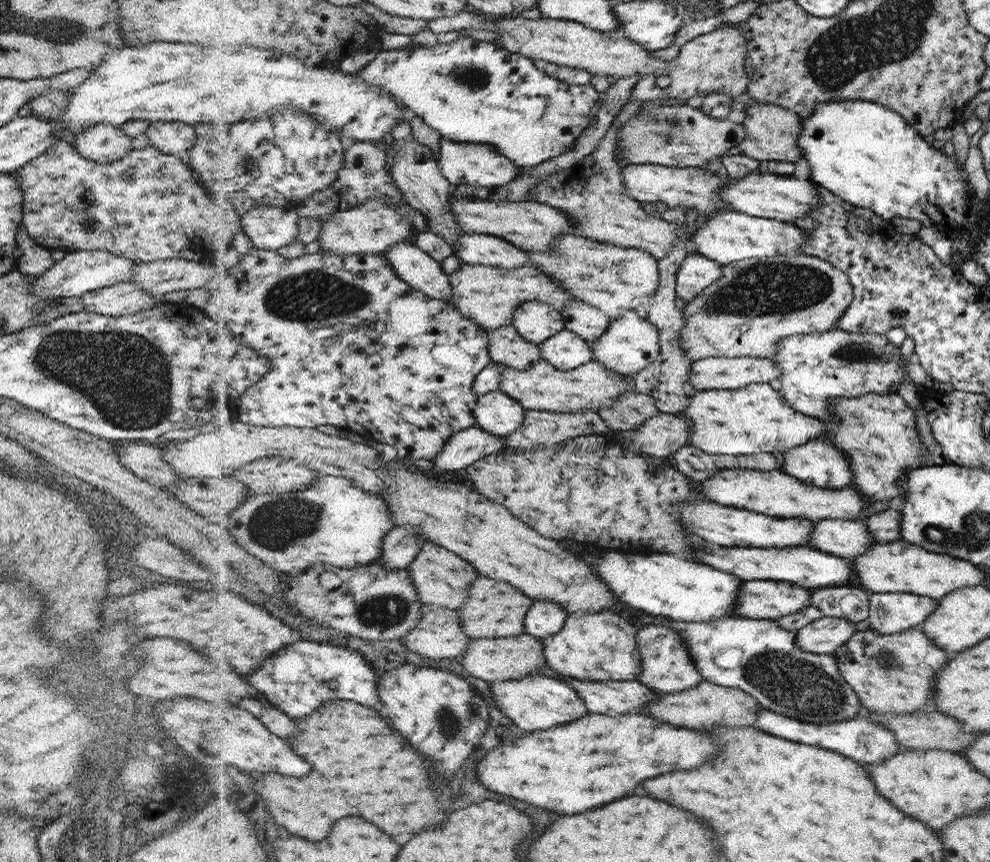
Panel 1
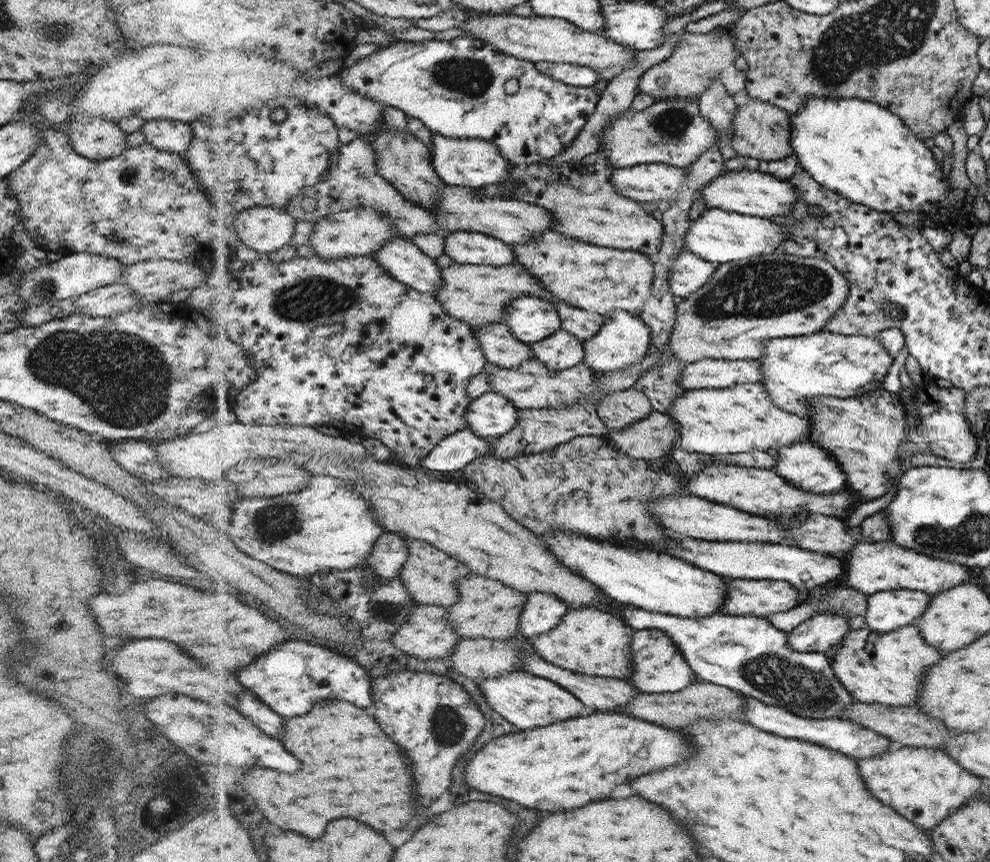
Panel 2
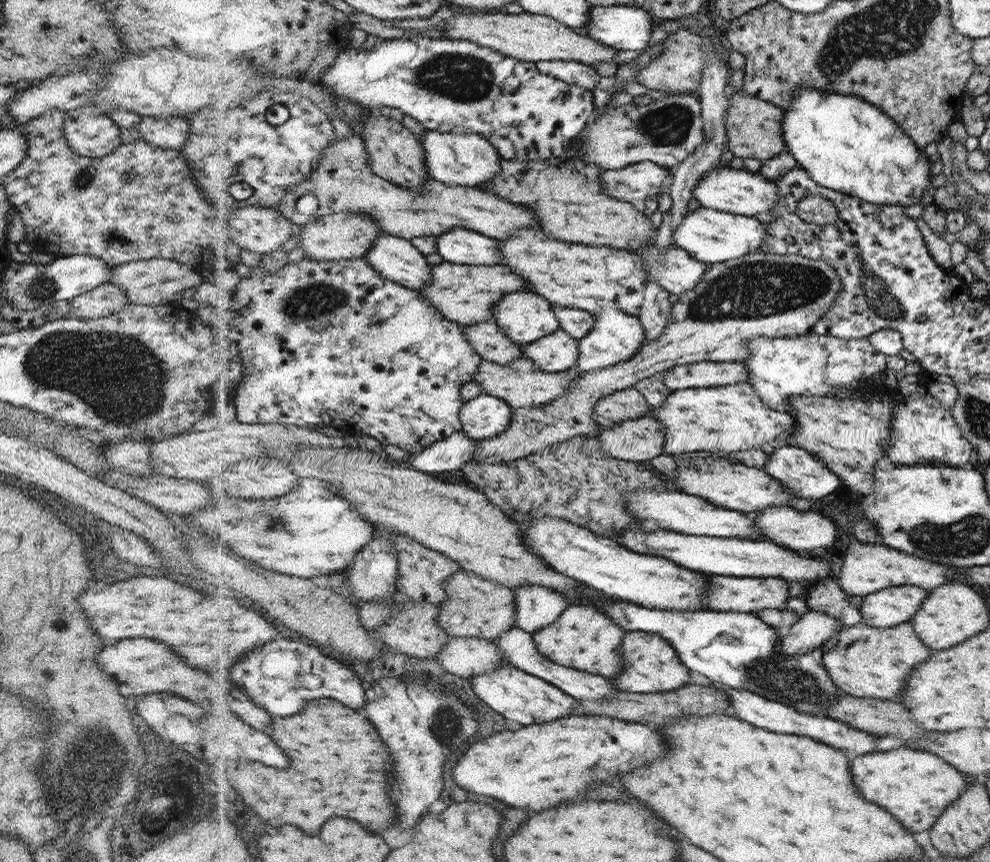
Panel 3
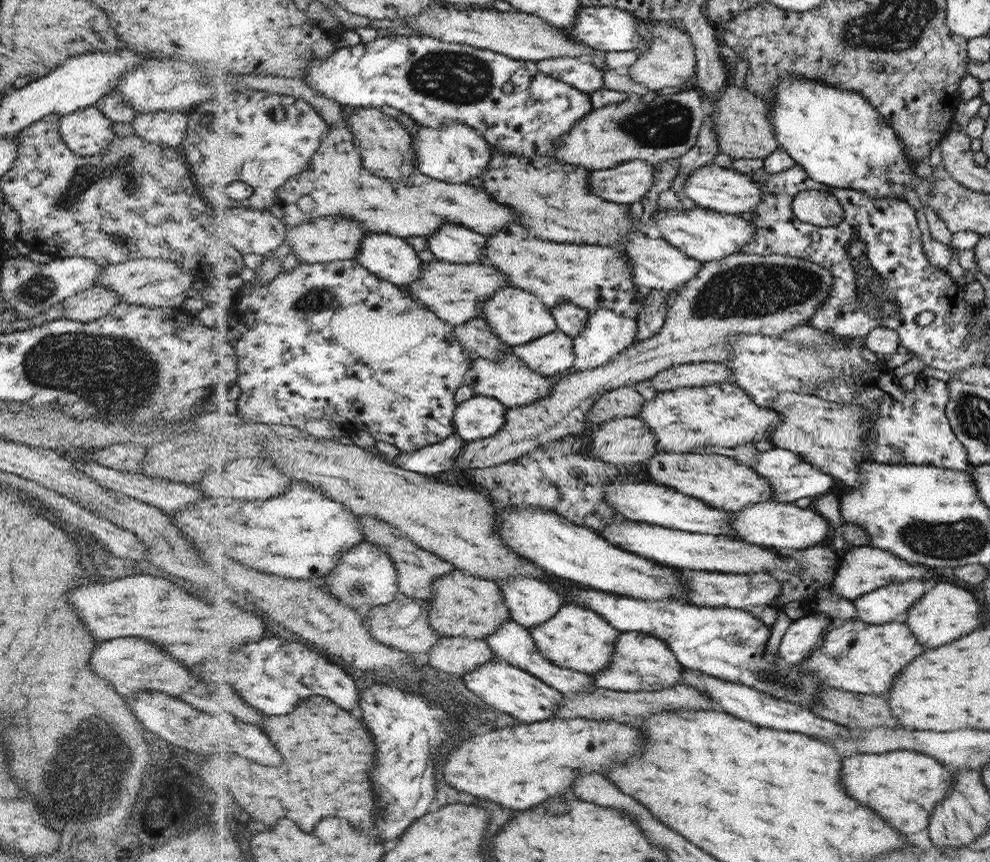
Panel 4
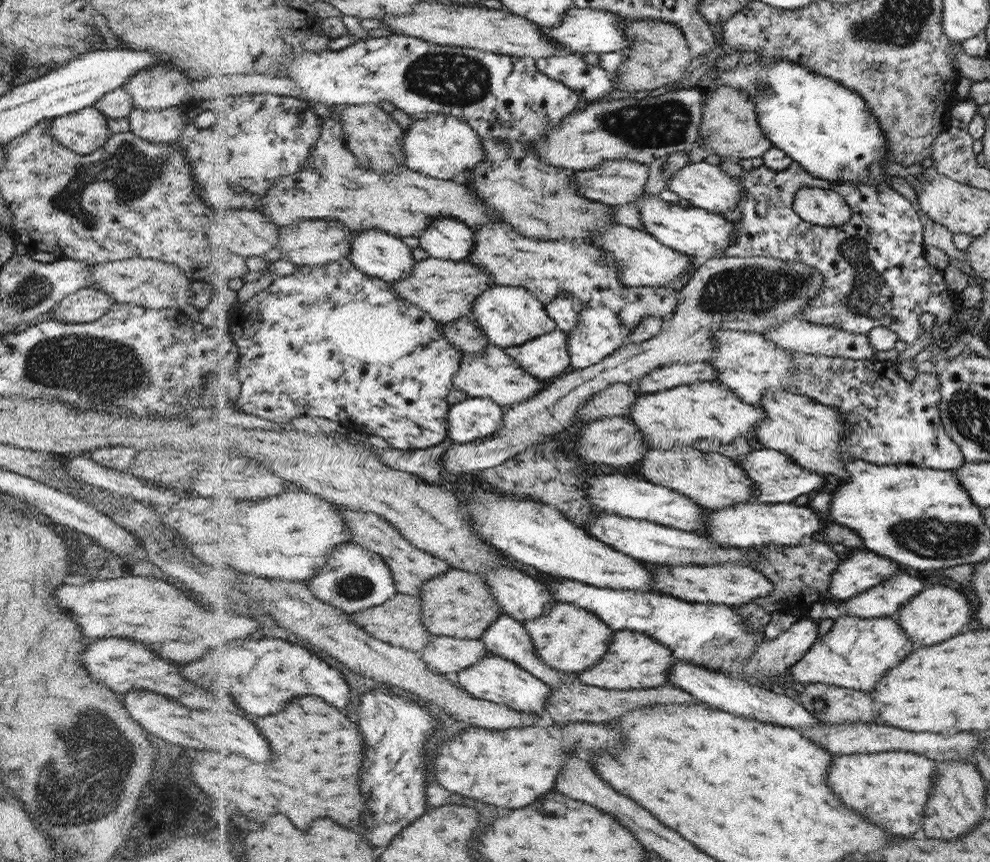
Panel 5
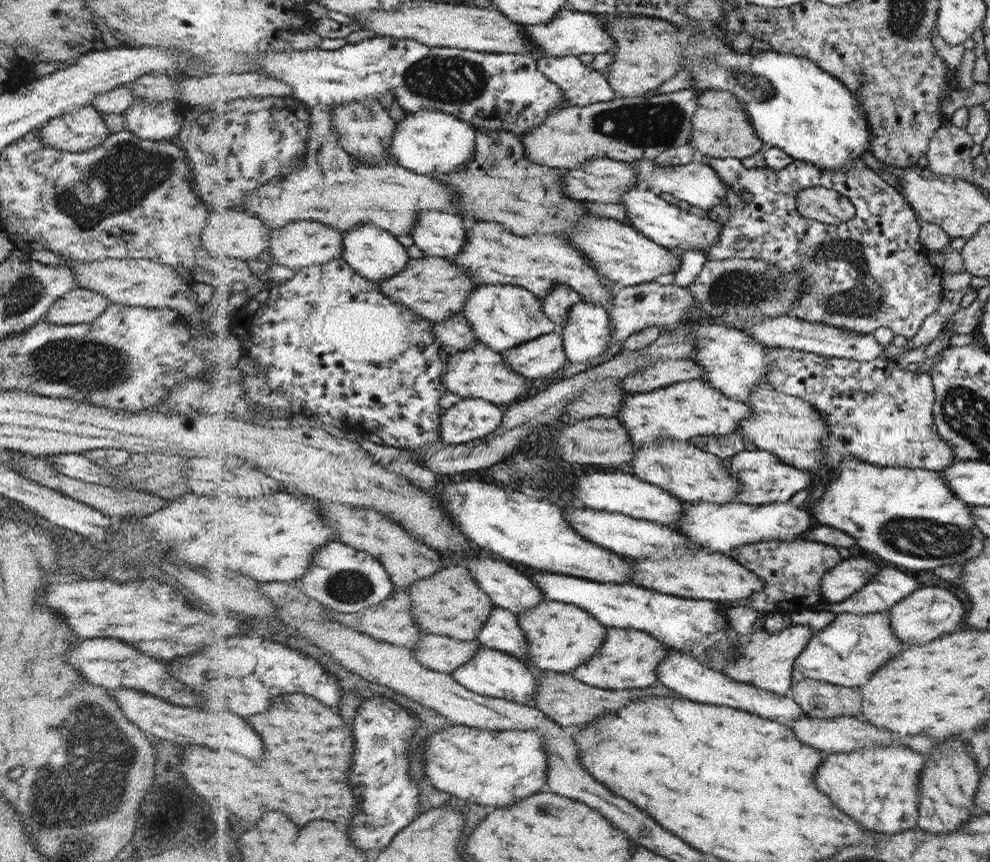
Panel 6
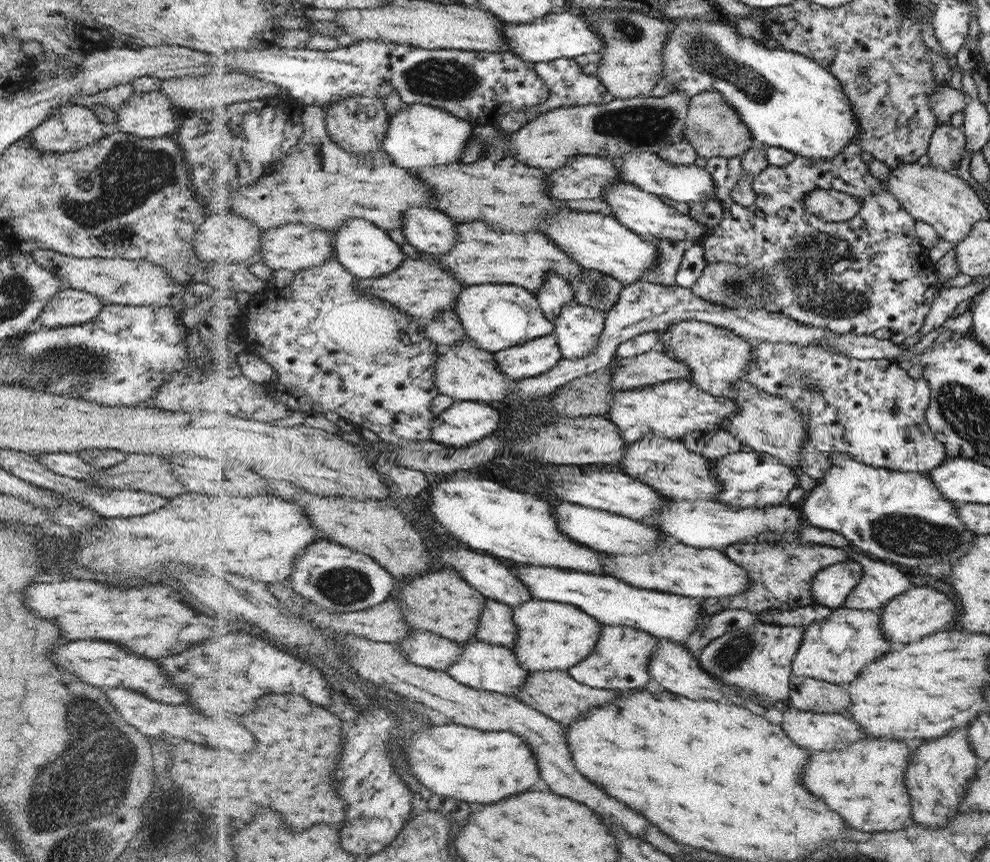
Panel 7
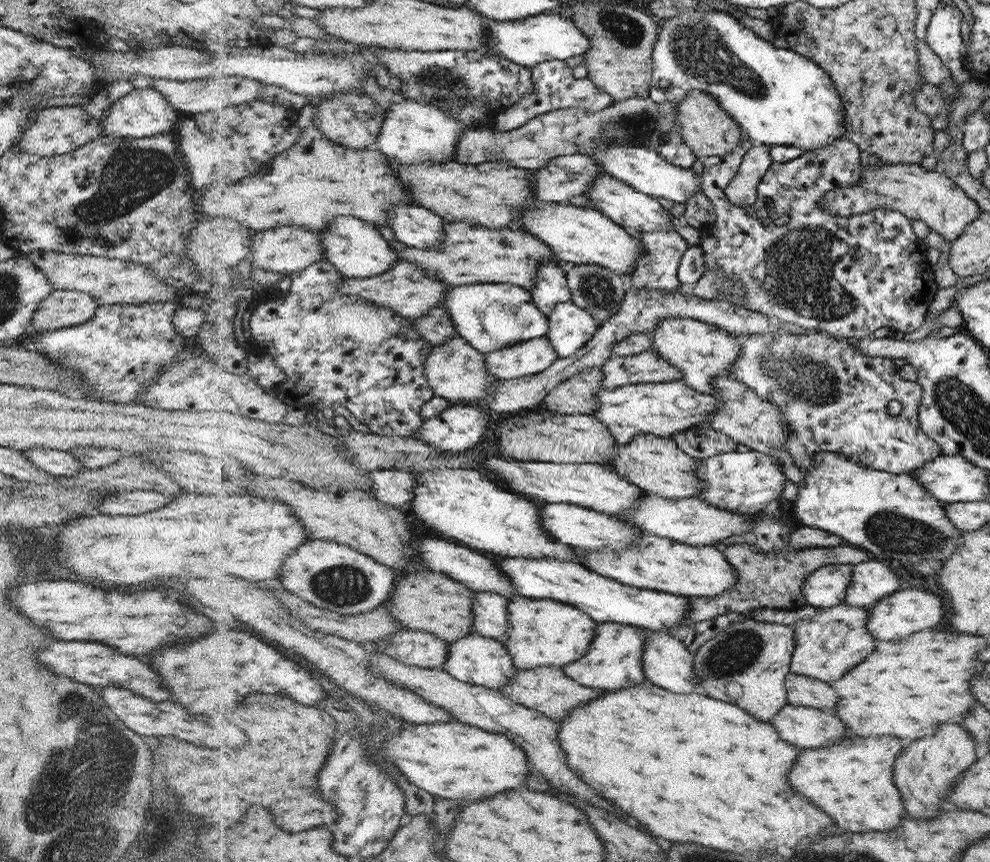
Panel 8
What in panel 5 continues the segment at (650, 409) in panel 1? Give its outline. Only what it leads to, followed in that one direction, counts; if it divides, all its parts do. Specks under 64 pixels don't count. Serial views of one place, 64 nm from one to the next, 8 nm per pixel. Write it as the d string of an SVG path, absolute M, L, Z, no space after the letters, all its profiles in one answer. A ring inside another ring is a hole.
M617 382L589 398L582 412L579 411L579 418L584 423L592 423L604 417L624 417L638 397L630 384Z

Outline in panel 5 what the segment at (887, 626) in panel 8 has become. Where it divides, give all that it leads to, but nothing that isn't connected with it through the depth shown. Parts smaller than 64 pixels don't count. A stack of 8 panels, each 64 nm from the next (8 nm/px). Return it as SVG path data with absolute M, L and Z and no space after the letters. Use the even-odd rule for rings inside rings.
M938 583L929 584L923 592L904 604L895 616L895 620L916 646L934 646L970 628L972 614L974 614L972 604L964 594L950 588L950 584Z

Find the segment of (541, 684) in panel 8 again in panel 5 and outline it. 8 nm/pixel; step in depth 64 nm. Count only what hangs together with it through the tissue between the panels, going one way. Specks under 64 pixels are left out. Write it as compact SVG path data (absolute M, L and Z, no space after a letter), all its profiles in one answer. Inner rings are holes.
M573 680L573 682L565 682L565 684L559 684L559 686L549 687L551 688L551 696L549 696L549 700L544 706L545 710L550 713L554 723L562 725L573 722L614 722L614 720L619 720L619 718L633 710L651 704L702 704L702 702L697 702L687 690L670 684L650 689L621 691L598 688L584 684L579 680Z

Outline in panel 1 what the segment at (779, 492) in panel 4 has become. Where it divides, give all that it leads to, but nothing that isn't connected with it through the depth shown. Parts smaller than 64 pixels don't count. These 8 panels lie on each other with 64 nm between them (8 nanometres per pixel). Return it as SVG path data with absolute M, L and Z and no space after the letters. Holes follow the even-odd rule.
M826 436L796 446L796 449L784 452L783 456L784 464L780 465L780 470L786 474L794 475L802 481L802 484L830 488L830 490L851 486L853 478L851 462L846 459L840 448L836 448L835 442L830 442Z

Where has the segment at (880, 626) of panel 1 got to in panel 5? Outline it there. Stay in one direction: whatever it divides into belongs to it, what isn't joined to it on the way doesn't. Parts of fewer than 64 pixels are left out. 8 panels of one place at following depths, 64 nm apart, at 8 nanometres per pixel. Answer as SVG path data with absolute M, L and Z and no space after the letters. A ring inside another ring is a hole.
M899 572L898 574L893 574L889 580L885 580L878 586L875 586L875 588L871 588L862 594L857 594L855 597L842 601L842 603L839 603L838 605L822 605L821 603L814 602L813 607L810 609L810 616L808 618L838 619L845 614L856 616L858 618L882 618L884 616L893 617L898 614L899 609L904 604L907 604L911 598L916 597L918 593L923 592L925 588L926 586L924 586L920 579Z

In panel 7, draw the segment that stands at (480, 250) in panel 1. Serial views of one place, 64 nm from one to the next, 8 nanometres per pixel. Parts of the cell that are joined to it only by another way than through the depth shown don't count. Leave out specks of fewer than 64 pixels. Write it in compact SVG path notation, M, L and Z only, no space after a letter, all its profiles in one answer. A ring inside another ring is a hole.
M411 208L405 214L402 232L407 234L410 244L430 255L450 254L459 244L458 222L452 215L438 208Z

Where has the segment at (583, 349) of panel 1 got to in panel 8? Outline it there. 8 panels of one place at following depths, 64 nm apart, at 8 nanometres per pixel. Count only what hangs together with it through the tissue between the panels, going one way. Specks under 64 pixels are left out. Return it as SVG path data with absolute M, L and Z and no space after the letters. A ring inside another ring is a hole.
M546 336L485 353L489 373L504 381L543 372L558 358Z

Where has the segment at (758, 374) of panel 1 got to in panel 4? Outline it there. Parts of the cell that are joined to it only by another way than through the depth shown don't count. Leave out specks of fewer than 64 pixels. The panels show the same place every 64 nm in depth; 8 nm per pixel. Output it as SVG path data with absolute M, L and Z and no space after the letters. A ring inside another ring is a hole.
M699 362L671 366L650 379L654 388L662 392L690 386L706 386L713 382L728 383L731 374L733 370L724 363Z

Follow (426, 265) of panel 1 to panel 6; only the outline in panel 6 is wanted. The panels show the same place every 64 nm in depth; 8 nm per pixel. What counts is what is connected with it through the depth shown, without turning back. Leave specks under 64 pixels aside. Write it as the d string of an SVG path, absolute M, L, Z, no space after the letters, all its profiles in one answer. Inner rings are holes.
M360 225L345 233L344 258L366 278L378 281L390 280L397 274L404 272L411 264L412 256L408 254L408 247L388 230L375 225Z

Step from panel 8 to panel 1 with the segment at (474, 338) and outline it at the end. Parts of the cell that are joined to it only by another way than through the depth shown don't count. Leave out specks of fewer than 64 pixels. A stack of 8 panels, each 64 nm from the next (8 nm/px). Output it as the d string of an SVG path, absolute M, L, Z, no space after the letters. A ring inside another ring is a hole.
M528 300L517 308L512 326L522 338L538 345L564 330L565 320L548 303Z

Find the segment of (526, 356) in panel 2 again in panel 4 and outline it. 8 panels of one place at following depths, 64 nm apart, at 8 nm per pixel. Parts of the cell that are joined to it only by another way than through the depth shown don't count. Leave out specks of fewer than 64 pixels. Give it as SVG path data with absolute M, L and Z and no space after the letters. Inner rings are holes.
M482 317L455 325L455 335L469 352L480 358L496 360L501 357L501 352L511 352L511 346L503 343Z

